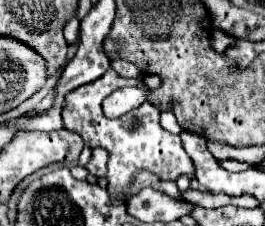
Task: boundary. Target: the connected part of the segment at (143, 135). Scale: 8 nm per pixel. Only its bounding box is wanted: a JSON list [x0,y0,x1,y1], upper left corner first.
[62,68,194,198]

